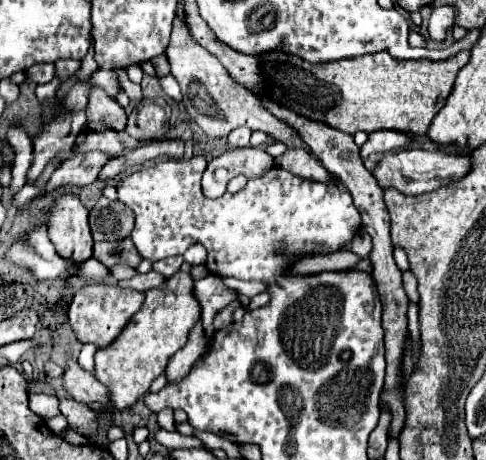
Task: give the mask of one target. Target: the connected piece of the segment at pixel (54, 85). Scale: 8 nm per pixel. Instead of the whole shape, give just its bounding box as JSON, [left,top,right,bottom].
[37,79,59,101]

